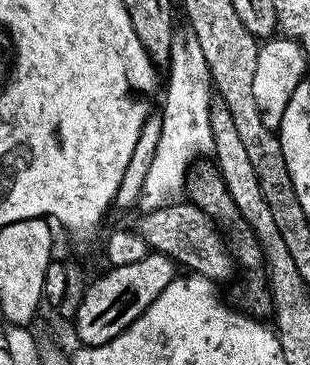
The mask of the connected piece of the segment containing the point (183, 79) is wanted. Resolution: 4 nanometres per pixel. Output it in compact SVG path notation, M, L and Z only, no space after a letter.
M175 25L170 45L170 79L165 79L166 103L162 106L162 118L152 112L141 129L136 149L124 170L120 188L114 197L115 209L126 210L138 199L142 212L159 210L172 205L183 197L186 180L195 165L196 159L205 152L213 151L210 108L212 105L212 83L208 64L200 40L191 32L189 25Z

